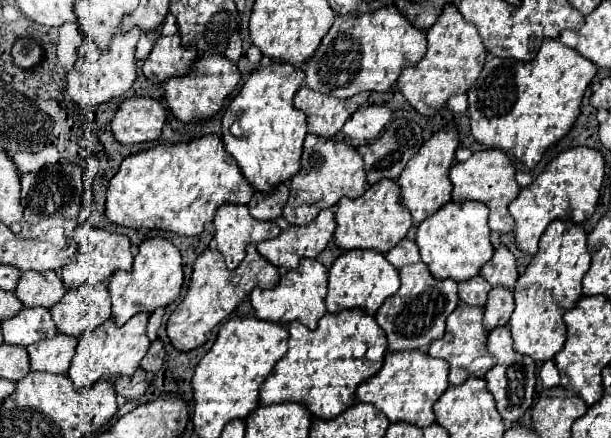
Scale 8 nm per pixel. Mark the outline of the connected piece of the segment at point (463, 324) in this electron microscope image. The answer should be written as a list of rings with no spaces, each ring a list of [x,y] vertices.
[[[459,303],[459,307],[447,317],[445,335],[443,335],[441,339],[435,339],[435,341],[429,345],[429,355],[431,355],[431,357],[441,357],[441,359],[445,359],[445,361],[449,363],[449,367],[451,367],[451,371],[449,371],[449,383],[451,383],[451,385],[459,385],[459,383],[463,383],[463,381],[470,376],[477,378],[483,378],[485,376],[491,367],[483,368],[481,370],[473,369],[471,365],[475,357],[492,357],[494,364],[493,356],[487,351],[487,335],[489,335],[489,333],[487,333],[487,329],[483,327],[483,307],[467,307],[465,303]]]

